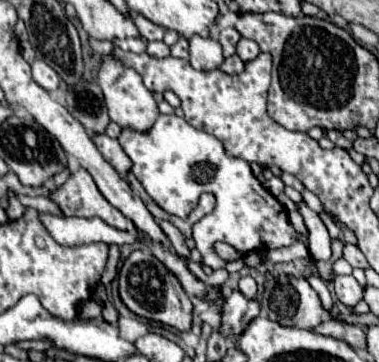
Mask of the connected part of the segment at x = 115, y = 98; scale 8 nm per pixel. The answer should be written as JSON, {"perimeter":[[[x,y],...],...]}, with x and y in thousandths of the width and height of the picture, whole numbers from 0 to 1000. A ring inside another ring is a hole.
{"perimeter":[[[290,152],[269,163],[264,202],[259,202],[259,235],[274,251],[290,329],[301,340],[311,340],[322,356],[338,351],[348,362],[391,362],[391,351],[401,351],[401,340],[417,329],[417,318],[422,318],[417,285],[406,279],[406,262],[380,240],[369,207],[348,191],[332,191]]]}

